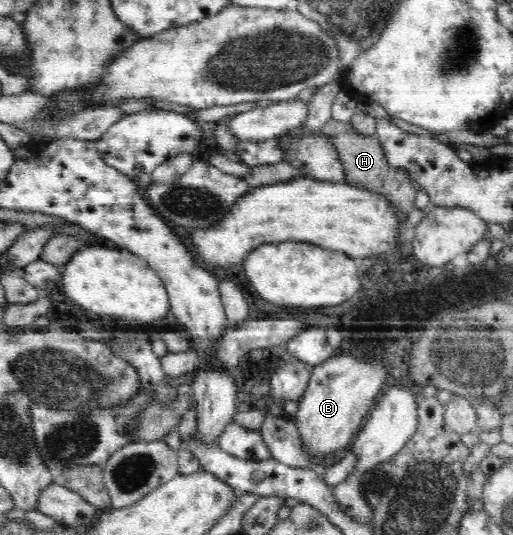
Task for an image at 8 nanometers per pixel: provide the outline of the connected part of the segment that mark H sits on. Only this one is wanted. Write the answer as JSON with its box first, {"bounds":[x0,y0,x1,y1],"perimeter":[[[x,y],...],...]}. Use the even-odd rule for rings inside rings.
{"bounds":[321,118,418,214],"perimeter":[[[332,118],[323,125],[321,133],[323,133],[326,143],[334,149],[336,157],[343,167],[345,182],[389,195],[390,201],[393,201],[403,214],[407,214],[417,207],[415,201],[418,189],[413,178],[406,173],[406,170],[389,164],[385,150],[376,134],[361,134],[354,129],[350,122],[337,122]]]}

